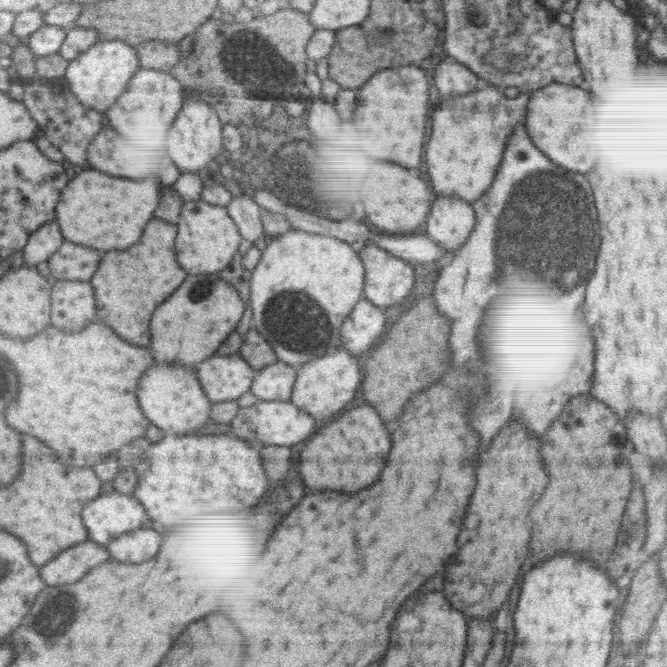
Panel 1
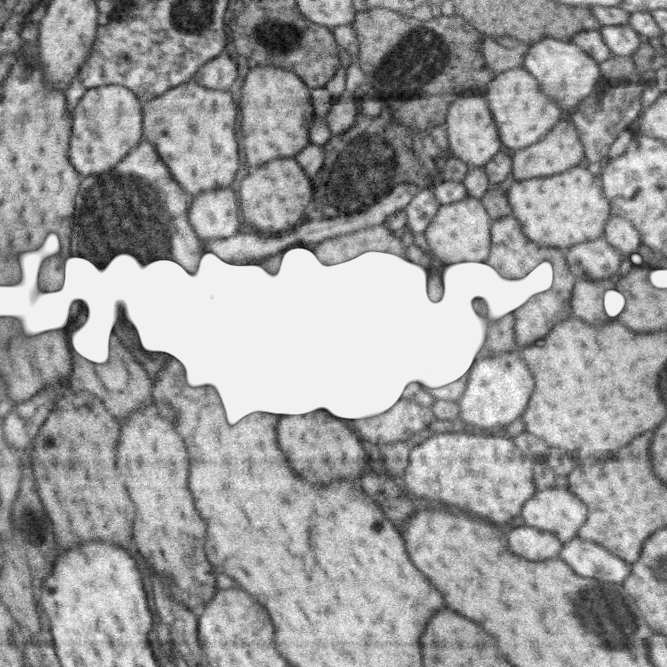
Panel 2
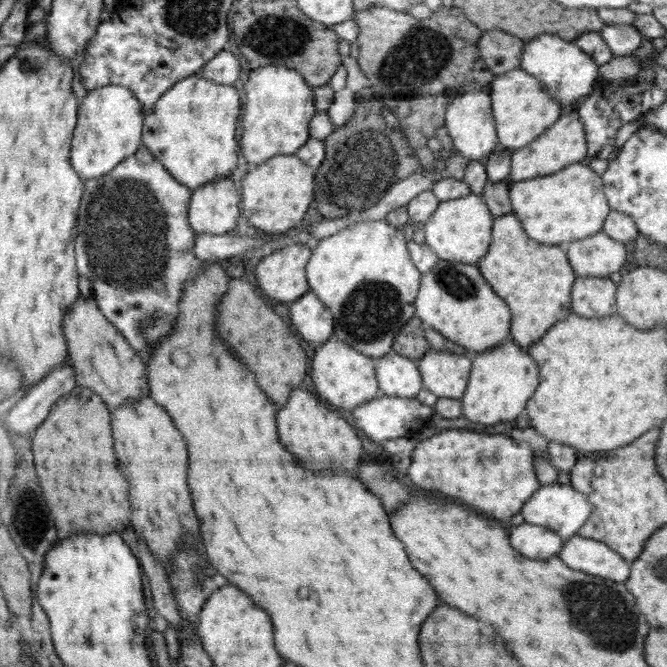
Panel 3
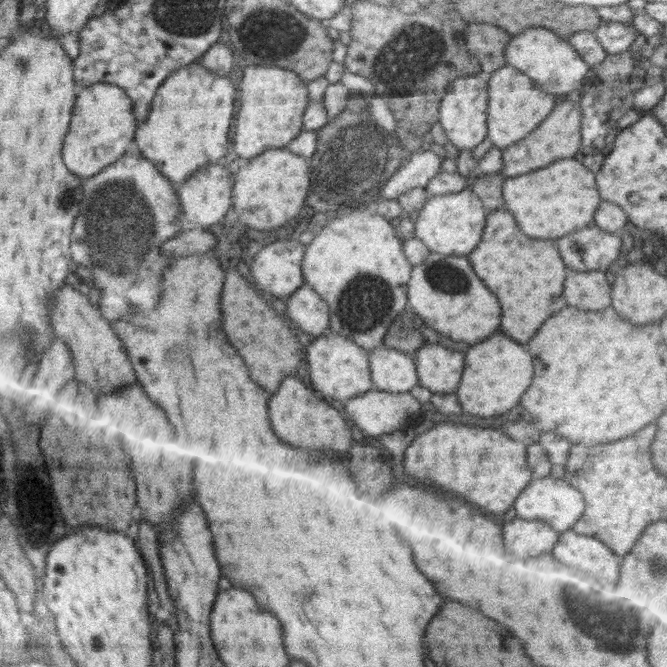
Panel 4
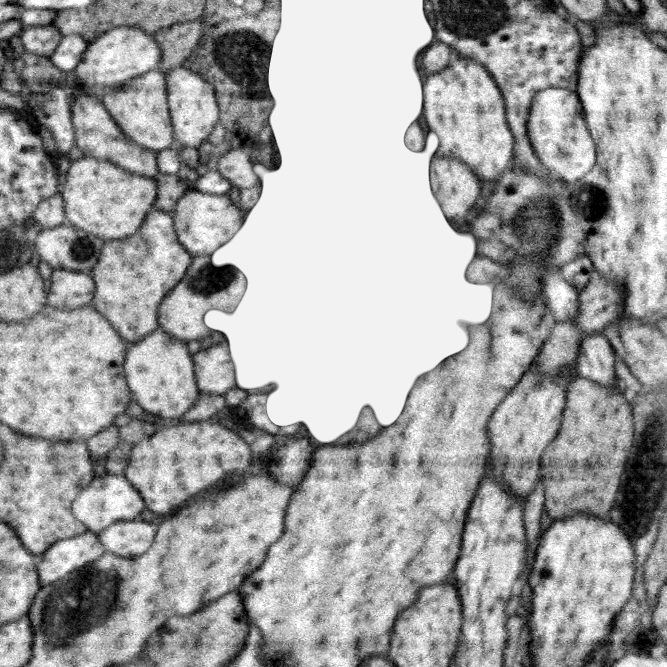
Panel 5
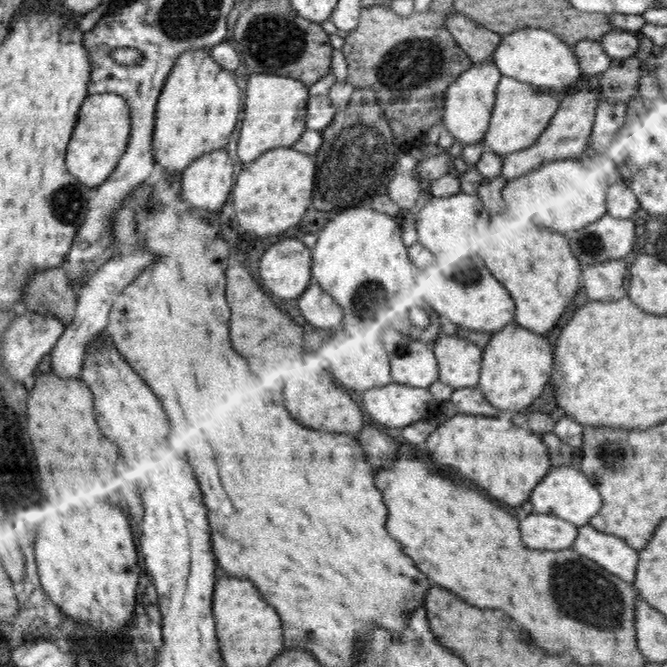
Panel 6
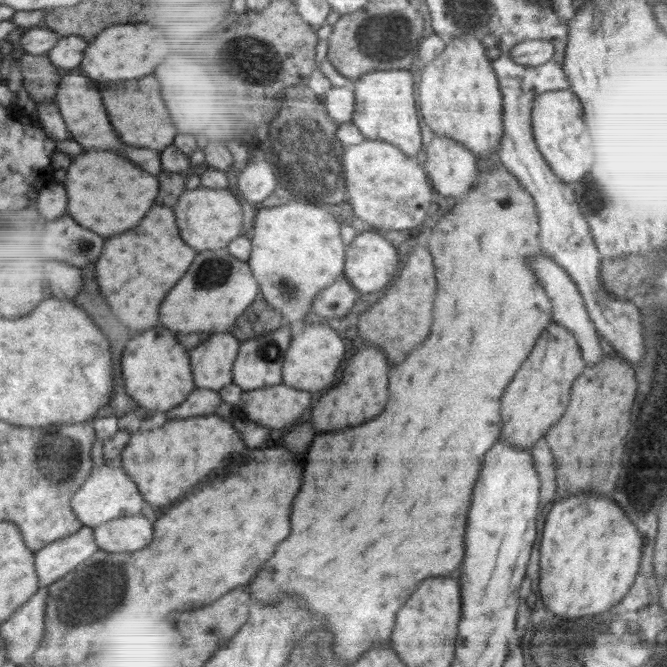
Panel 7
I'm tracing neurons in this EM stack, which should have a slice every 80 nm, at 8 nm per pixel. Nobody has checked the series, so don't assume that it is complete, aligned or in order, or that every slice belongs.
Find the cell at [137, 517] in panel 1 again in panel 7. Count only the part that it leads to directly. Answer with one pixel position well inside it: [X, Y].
[107, 494]

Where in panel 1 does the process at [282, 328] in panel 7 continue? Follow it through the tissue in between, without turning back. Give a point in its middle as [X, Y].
[274, 382]

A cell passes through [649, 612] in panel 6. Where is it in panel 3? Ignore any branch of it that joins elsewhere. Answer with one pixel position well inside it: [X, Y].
[665, 654]

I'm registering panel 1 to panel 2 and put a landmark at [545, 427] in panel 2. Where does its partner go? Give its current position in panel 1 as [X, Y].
[121, 427]

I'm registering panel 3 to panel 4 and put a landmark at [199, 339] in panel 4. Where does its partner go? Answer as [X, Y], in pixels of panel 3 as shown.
[207, 342]

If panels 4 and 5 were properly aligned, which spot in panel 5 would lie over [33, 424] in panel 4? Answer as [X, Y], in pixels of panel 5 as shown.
[641, 422]

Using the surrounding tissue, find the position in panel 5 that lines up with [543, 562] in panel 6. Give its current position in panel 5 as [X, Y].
[129, 566]

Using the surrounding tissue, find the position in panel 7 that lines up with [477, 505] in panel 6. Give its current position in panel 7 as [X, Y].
[195, 509]

